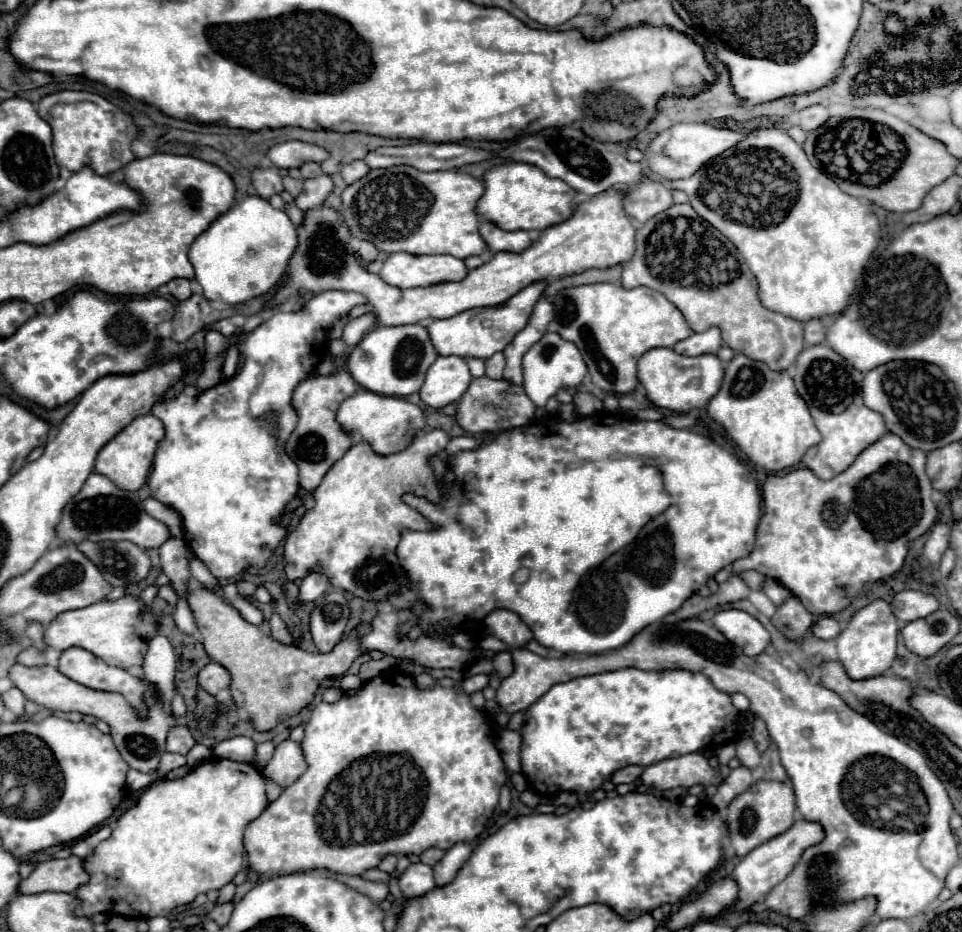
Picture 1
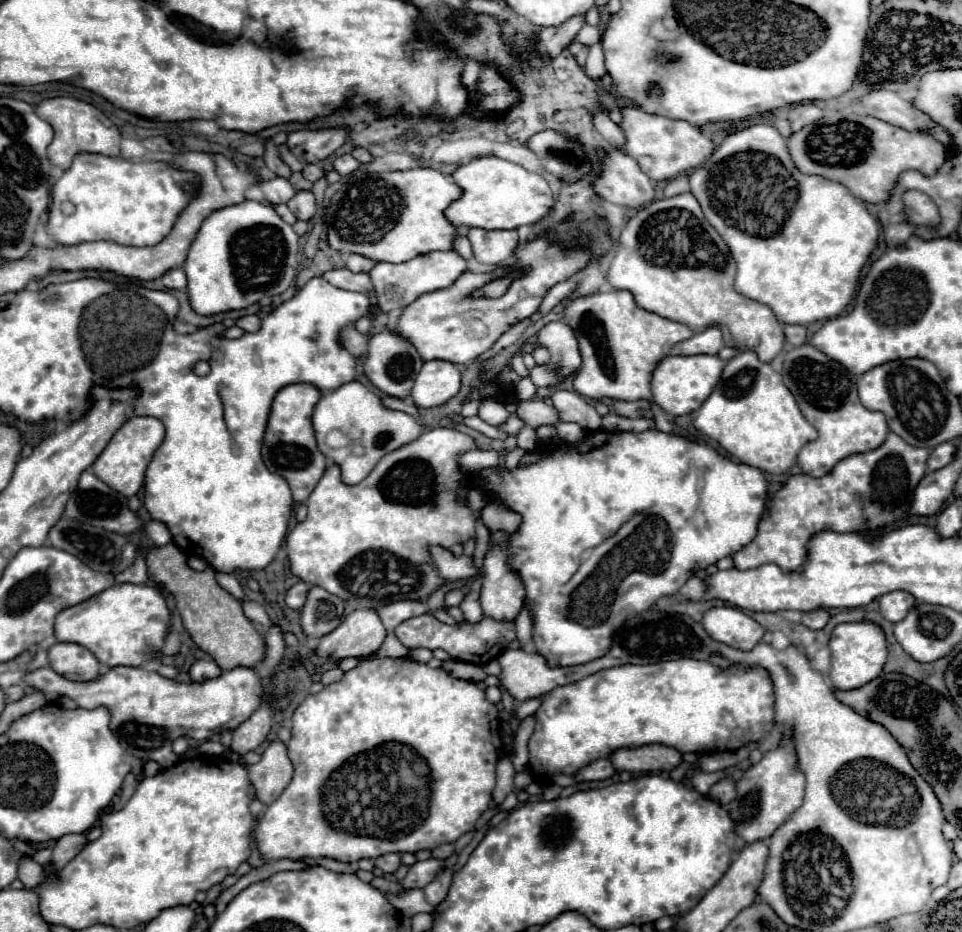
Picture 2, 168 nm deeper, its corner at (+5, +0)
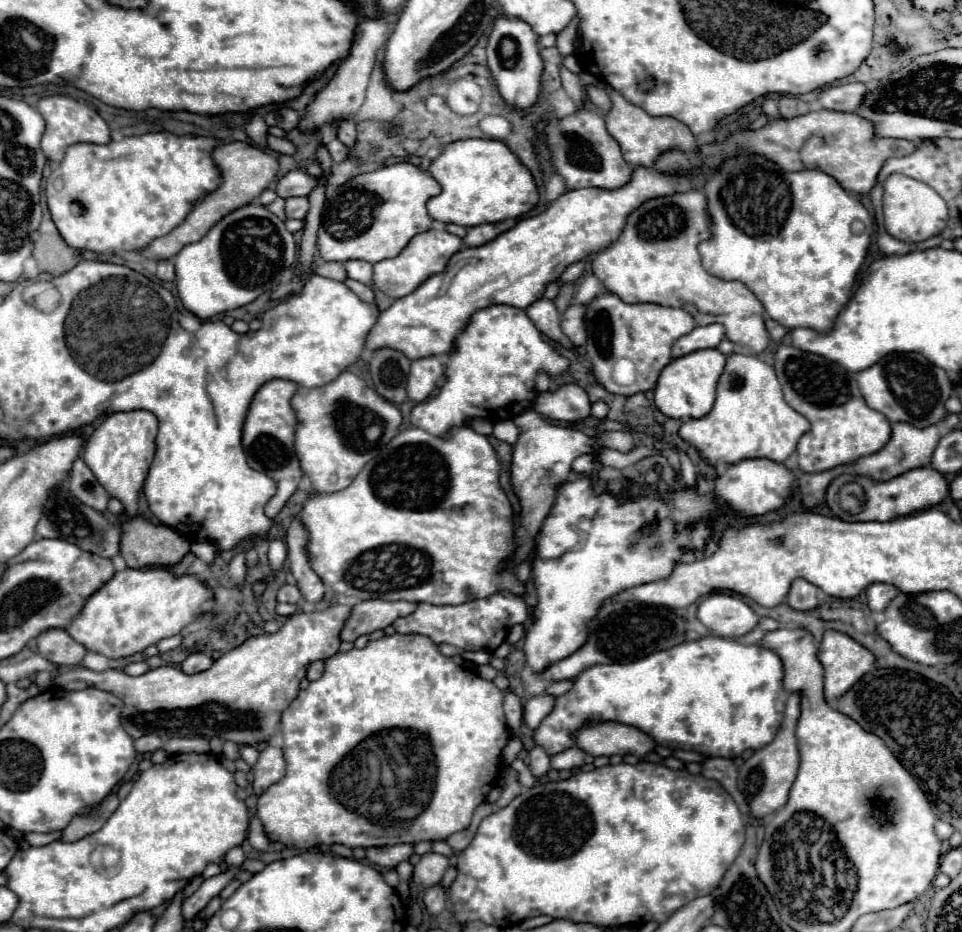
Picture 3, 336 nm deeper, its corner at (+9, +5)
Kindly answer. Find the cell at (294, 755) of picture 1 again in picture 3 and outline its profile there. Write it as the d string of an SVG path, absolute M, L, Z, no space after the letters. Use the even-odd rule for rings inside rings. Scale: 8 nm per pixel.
M267 745L253 767L253 791L257 795L263 795L273 783L281 781L285 775L285 759L281 747Z

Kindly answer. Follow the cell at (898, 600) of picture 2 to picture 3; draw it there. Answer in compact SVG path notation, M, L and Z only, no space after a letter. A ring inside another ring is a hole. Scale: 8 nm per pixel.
M873 583L867 587L867 603L871 607L871 611L883 611L899 593L893 585L887 583Z

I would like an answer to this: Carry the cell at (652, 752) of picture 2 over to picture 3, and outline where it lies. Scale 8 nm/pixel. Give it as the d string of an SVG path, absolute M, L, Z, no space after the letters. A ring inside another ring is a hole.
M615 721L583 727L579 733L575 733L575 741L585 753L591 753L593 757L635 755L643 759L655 749L655 741L647 733L629 725L619 725Z

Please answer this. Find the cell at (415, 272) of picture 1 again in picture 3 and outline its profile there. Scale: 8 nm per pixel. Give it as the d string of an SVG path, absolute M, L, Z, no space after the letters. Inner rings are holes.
M429 229L427 233L419 233L411 239L411 243L397 257L383 259L373 265L373 287L391 299L405 297L405 295L413 293L431 275L441 273L447 267L449 259L461 249L463 249L463 241L457 235L451 235L447 231Z

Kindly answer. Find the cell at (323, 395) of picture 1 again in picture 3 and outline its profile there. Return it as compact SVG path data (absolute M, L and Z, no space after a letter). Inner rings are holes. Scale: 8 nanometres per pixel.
M285 379L267 381L267 385L263 385L255 393L247 419L245 419L245 427L243 427L243 449L245 449L249 465L255 471L263 471L277 483L277 493L269 499L267 507L265 507L265 513L271 519L277 517L277 513L283 509L287 499L297 491L297 487L305 475L301 469L299 455L295 451L297 415L291 405L291 399L297 393L297 389L299 387L293 381L285 381Z

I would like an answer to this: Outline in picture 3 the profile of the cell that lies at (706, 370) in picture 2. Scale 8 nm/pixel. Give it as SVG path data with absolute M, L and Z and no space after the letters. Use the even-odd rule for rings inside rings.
M701 349L671 359L671 363L667 363L659 373L653 399L655 407L673 419L707 415L713 407L715 385L719 381L719 375L723 373L723 367L725 367L725 355L719 353L717 349Z

